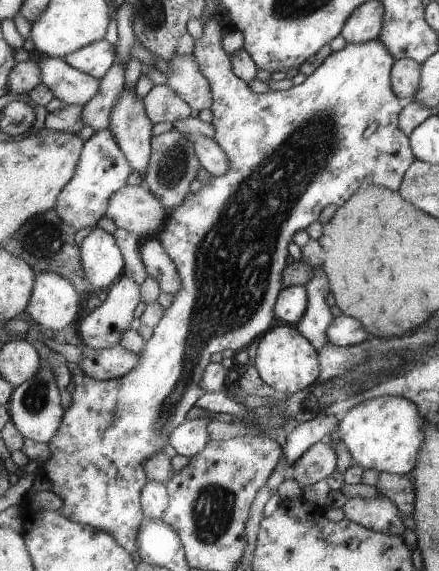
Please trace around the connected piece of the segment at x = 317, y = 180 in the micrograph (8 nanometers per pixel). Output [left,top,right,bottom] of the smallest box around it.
[42,16,417,553]

